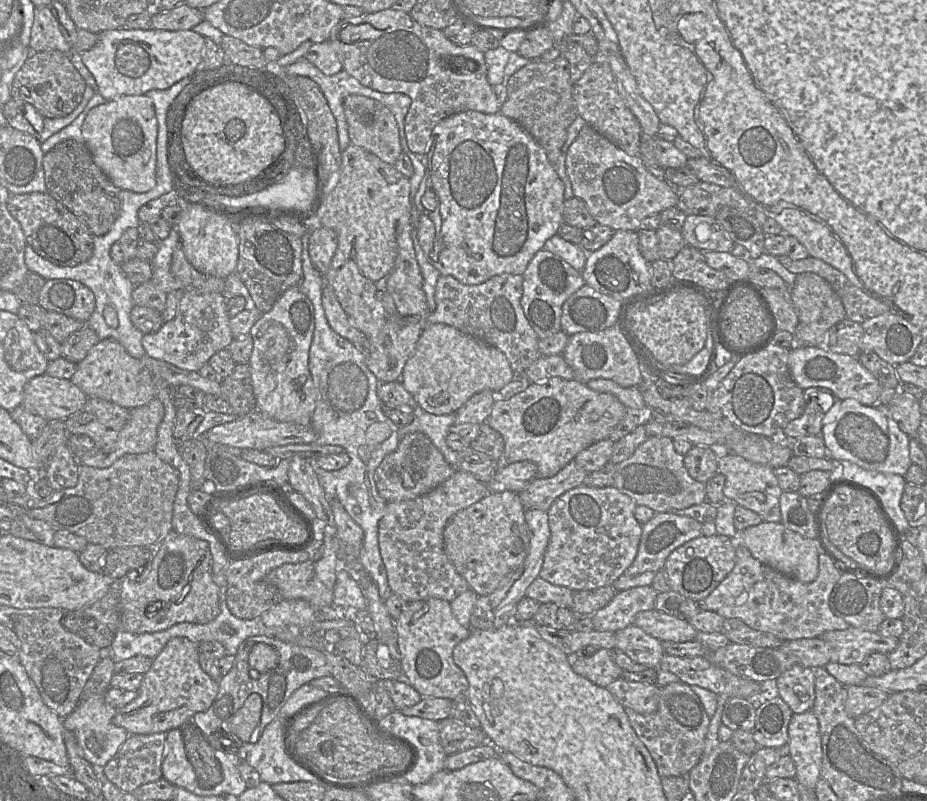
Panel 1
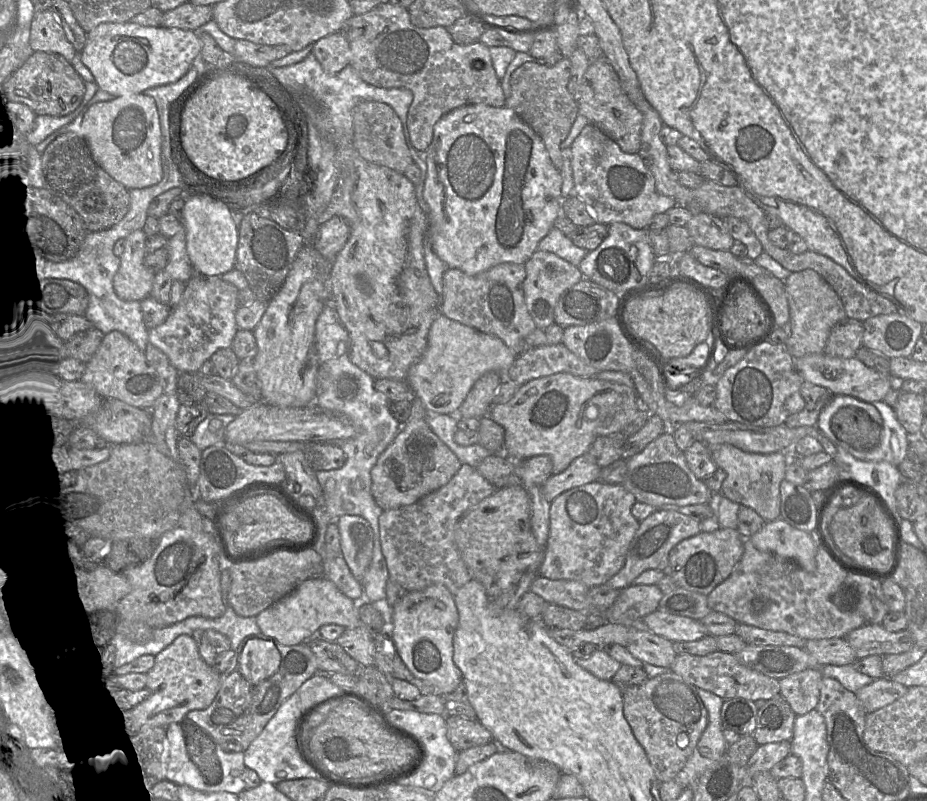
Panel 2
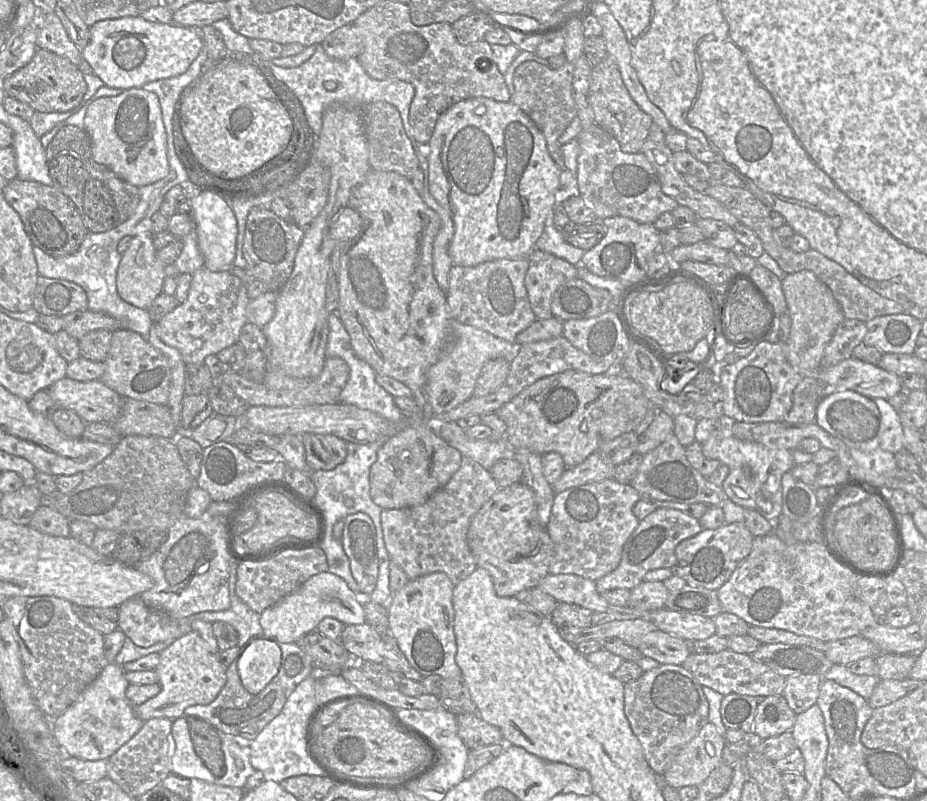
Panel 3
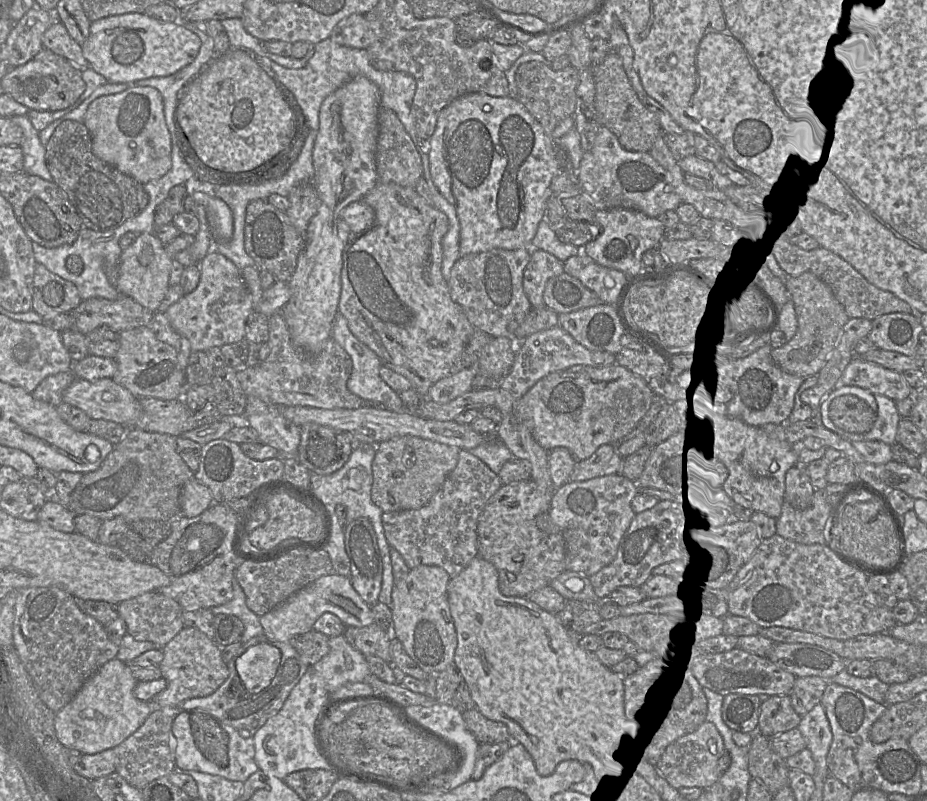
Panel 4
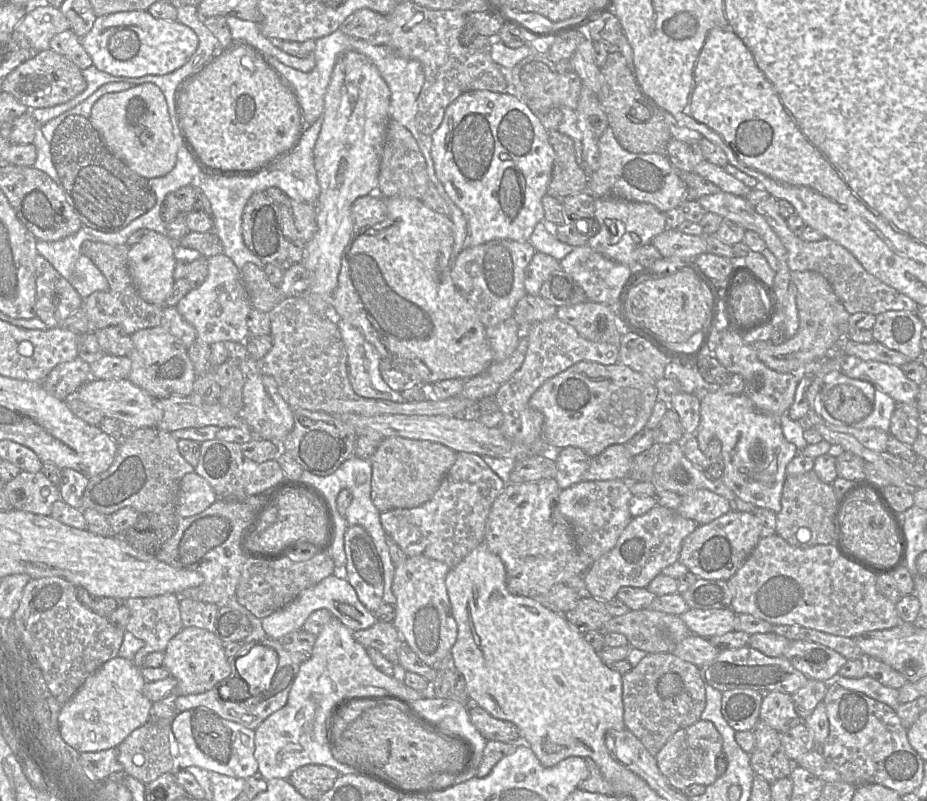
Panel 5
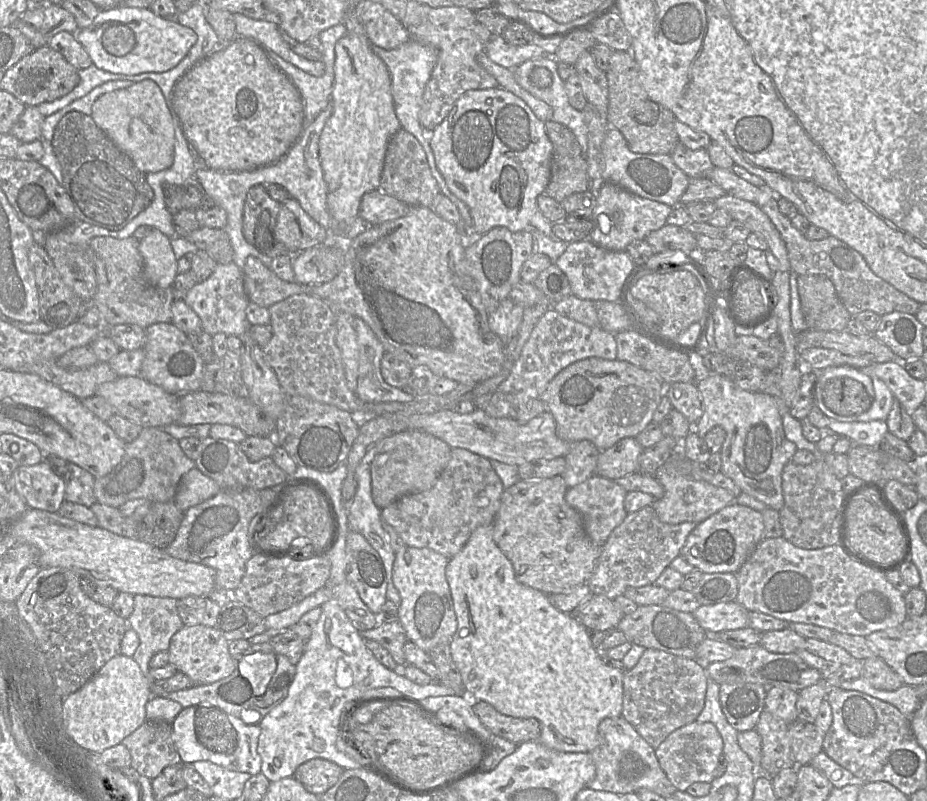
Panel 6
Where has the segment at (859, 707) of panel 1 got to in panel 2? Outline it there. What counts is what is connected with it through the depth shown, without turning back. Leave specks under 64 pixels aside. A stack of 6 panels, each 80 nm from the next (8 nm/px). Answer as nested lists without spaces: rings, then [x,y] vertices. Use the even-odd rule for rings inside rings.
[[[883,676],[863,686],[855,694],[866,713],[872,713],[893,703],[909,691],[909,687]]]

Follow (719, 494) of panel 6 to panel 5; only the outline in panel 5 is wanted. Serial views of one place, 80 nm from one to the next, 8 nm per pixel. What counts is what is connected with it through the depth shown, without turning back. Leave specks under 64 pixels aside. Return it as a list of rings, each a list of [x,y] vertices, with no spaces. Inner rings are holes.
[[[708,489],[695,490],[681,496],[681,499],[680,506],[675,510],[676,513],[684,518],[696,521],[699,525],[710,523],[731,509],[731,502],[729,500]]]

